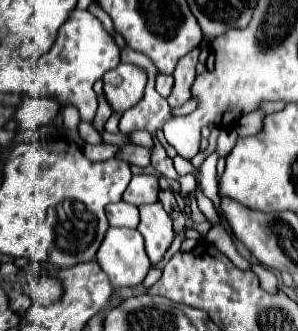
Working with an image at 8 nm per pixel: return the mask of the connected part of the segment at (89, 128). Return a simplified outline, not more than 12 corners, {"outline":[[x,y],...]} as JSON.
{"outline":[[81,121],[77,133],[87,143],[101,143],[91,123]]}

